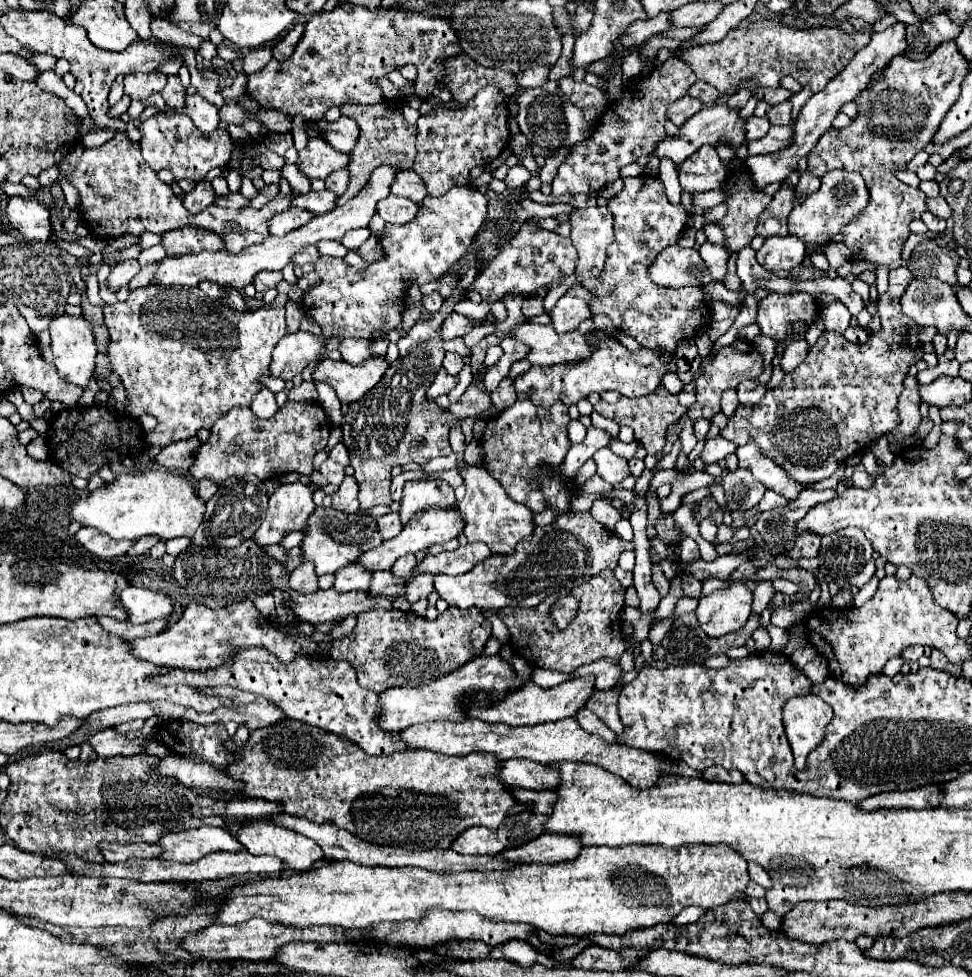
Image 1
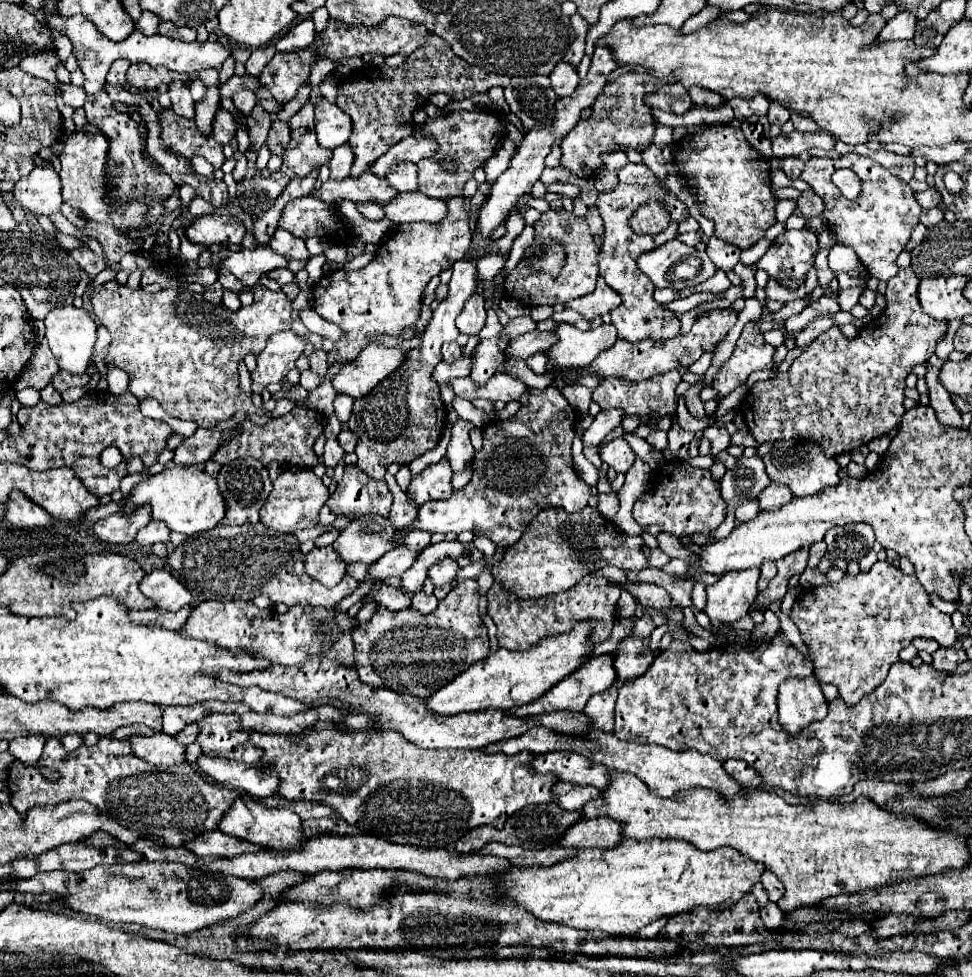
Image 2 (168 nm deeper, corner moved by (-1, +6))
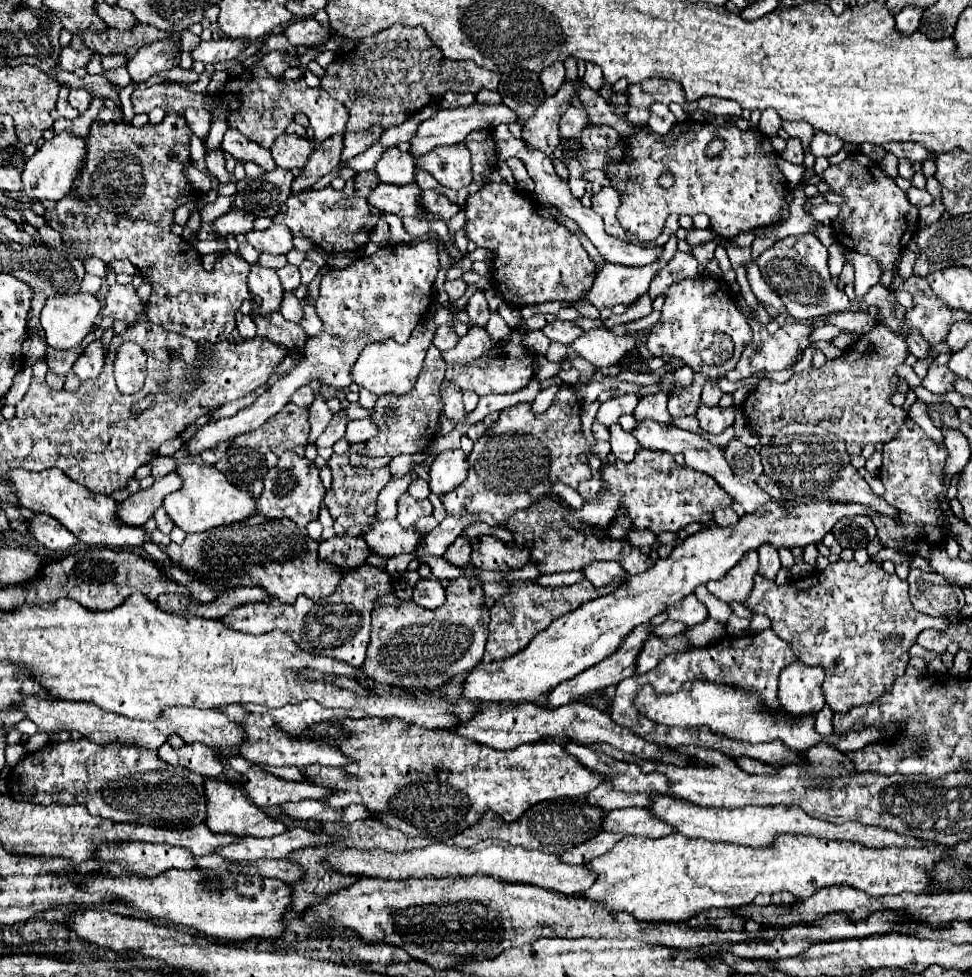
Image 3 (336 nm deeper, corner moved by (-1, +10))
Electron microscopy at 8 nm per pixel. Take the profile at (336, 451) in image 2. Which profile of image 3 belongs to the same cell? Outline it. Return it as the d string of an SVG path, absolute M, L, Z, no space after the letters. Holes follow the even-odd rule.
M342 412L334 414L332 420L330 420L330 424L326 426L326 430L322 432L322 436L316 440L316 446L334 446L344 436L346 424L348 424L348 420L344 418Z

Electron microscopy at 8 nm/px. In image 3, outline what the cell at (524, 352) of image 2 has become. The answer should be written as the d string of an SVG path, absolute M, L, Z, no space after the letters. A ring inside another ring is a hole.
M560 320L550 322L550 326L546 326L544 330L550 340L562 342L562 344L570 344L572 340L576 340L582 334L582 330L576 328L572 322L560 322Z

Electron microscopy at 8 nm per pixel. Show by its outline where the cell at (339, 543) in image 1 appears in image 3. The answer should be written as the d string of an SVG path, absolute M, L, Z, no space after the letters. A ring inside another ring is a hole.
M376 520L370 530L360 534L366 544L370 544L372 554L390 558L398 554L414 554L418 542L422 540L414 528L402 528L400 522L394 520Z

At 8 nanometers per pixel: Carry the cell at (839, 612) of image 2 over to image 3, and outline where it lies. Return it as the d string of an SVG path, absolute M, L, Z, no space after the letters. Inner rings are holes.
M838 560L822 572L814 572L806 578L790 580L790 584L776 586L776 582L762 576L754 578L754 590L744 602L754 614L764 614L772 620L772 630L786 640L794 654L810 666L822 666L826 670L824 696L834 712L848 712L852 706L874 702L882 692L886 692L892 680L904 674L908 662L908 650L916 642L916 636L926 630L946 630L950 620L944 616L930 616L914 610L908 596L908 582L900 580L896 574L888 574L876 562L866 562L860 566L856 560Z

